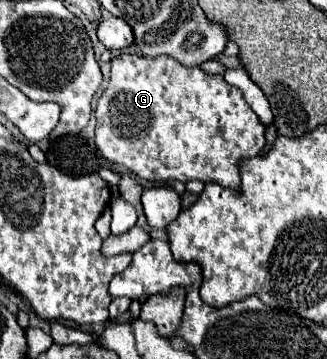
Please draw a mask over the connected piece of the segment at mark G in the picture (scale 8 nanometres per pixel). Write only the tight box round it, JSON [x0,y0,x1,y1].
[95,54,265,190]

